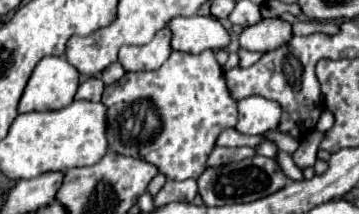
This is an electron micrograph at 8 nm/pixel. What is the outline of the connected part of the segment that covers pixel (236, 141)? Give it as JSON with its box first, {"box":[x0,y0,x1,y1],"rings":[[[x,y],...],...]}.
{"box":[218,127,262,147],"rings":[[[235,127],[225,129],[224,133],[218,137],[220,147],[242,147],[242,145],[256,147],[260,141],[262,141],[260,135],[240,135]]]}

